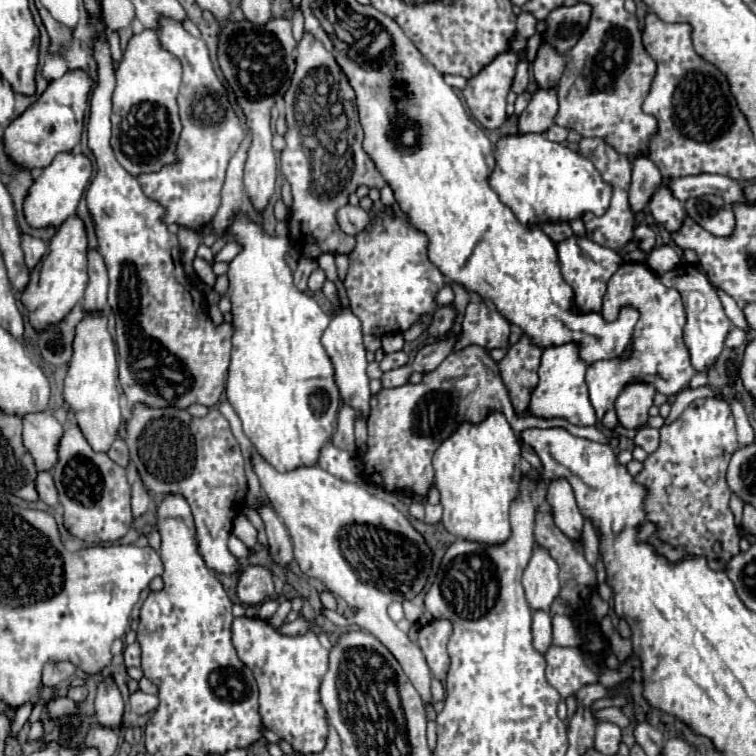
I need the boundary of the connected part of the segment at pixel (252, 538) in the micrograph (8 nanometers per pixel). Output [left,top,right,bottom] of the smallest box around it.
[232,514,256,548]

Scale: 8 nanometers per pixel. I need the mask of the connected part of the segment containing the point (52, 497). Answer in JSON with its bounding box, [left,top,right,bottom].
[36,472,58,508]

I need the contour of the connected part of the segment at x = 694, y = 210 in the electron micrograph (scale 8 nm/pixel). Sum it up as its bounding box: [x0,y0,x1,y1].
[684,196,734,236]

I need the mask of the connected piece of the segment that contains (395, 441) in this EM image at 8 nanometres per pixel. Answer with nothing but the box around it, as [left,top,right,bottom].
[360,346,604,496]

